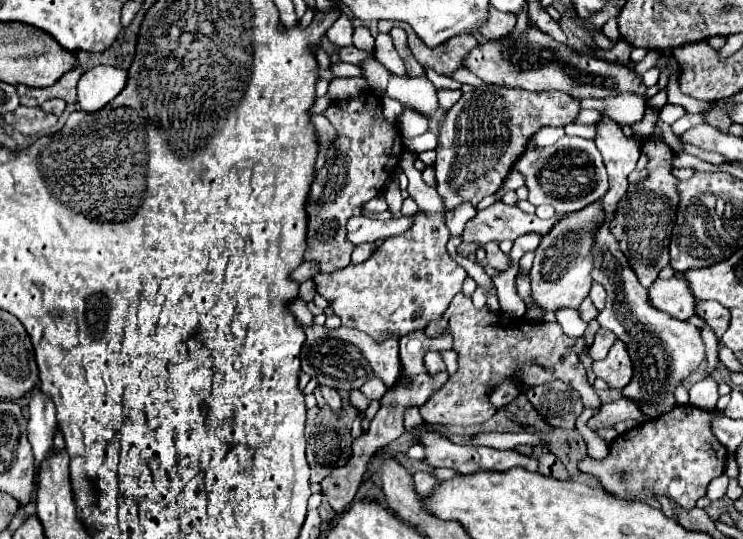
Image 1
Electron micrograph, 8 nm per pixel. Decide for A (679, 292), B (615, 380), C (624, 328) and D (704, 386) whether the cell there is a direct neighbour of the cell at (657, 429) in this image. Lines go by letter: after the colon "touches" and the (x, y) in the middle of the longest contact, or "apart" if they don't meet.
A: apart
B: apart
C: touches (662, 414)
D: touches (700, 408)

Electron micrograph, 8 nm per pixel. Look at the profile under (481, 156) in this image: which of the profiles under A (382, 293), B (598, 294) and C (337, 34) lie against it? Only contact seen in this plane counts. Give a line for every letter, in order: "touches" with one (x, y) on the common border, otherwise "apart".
A: touches (440, 196)
B: apart
C: apart

